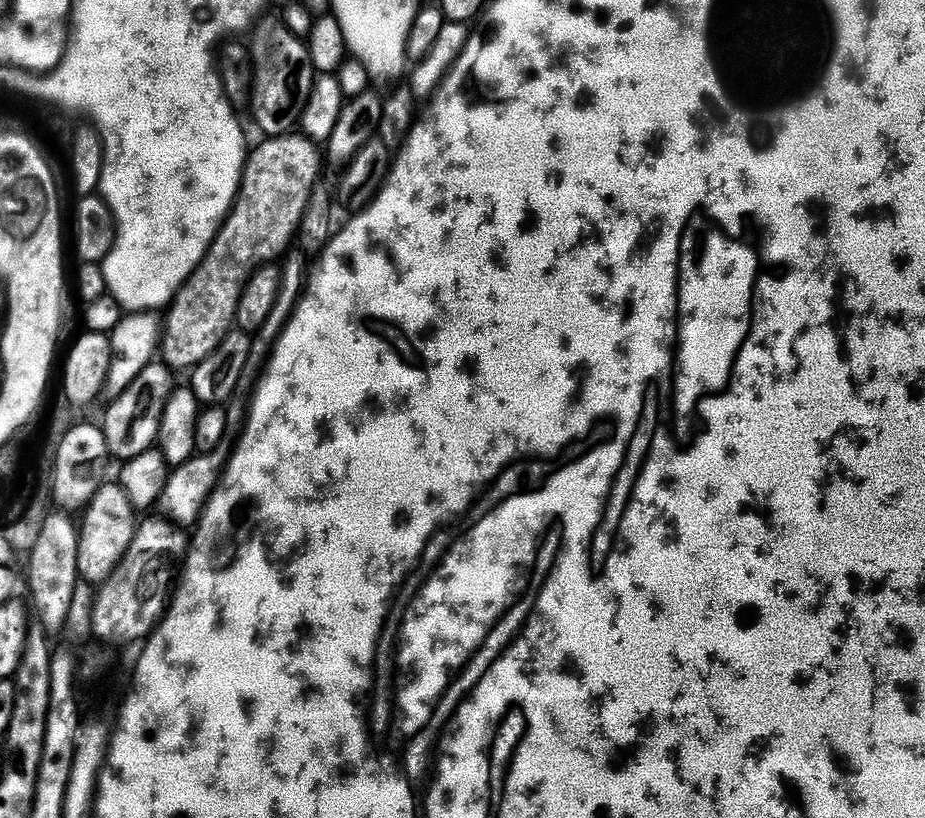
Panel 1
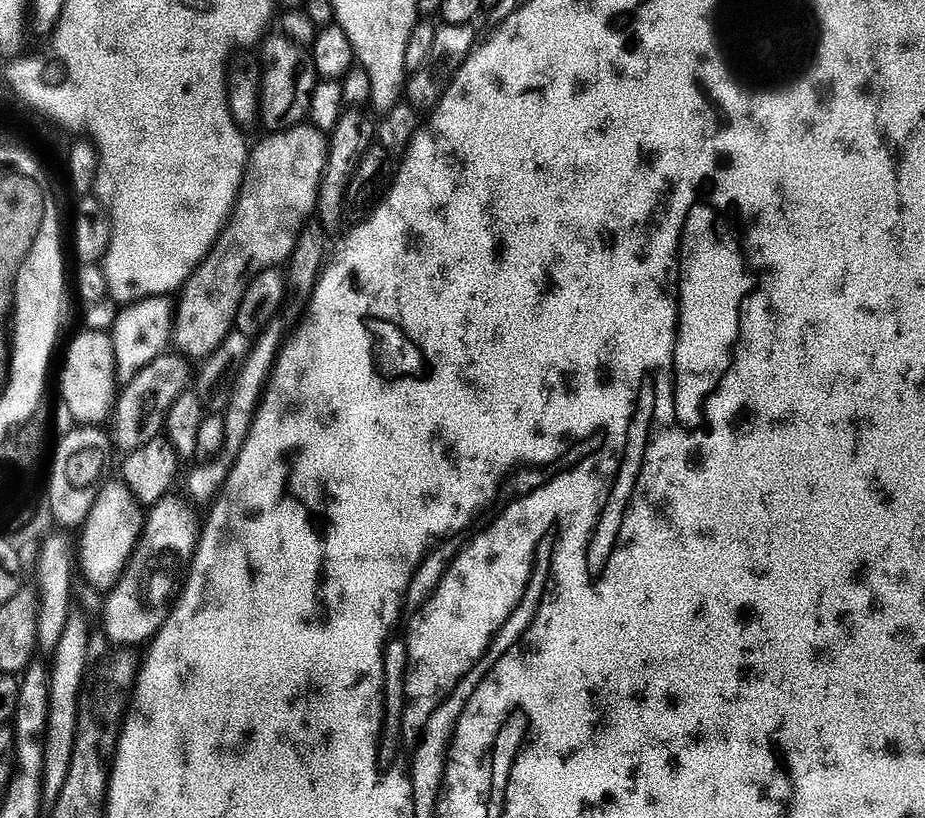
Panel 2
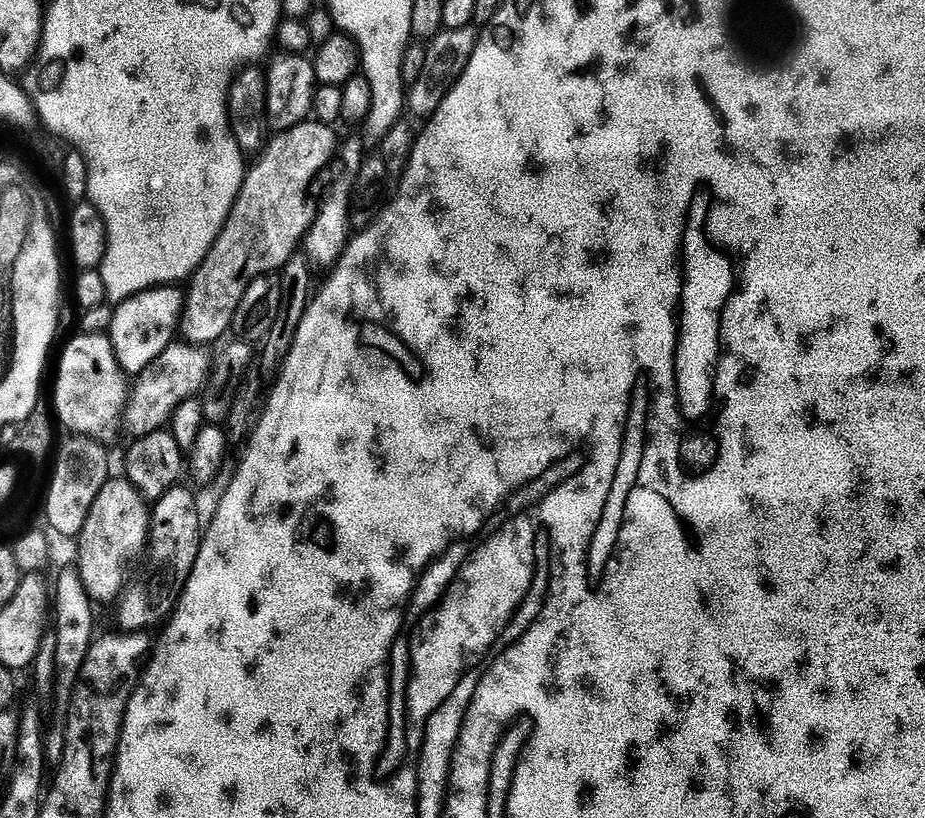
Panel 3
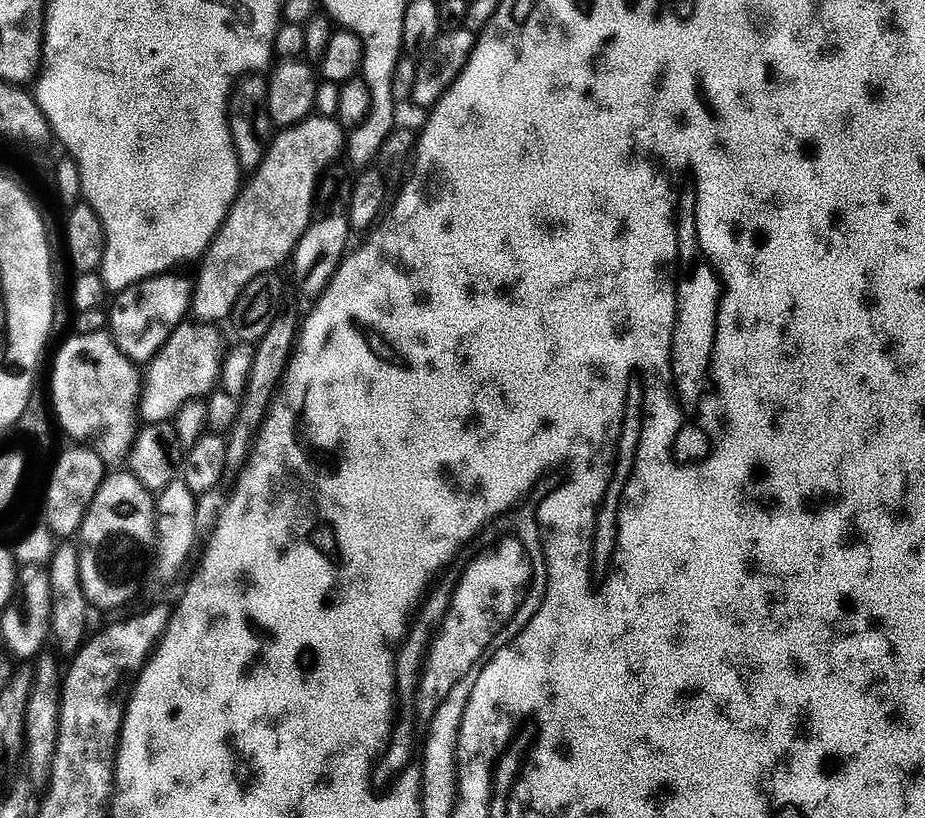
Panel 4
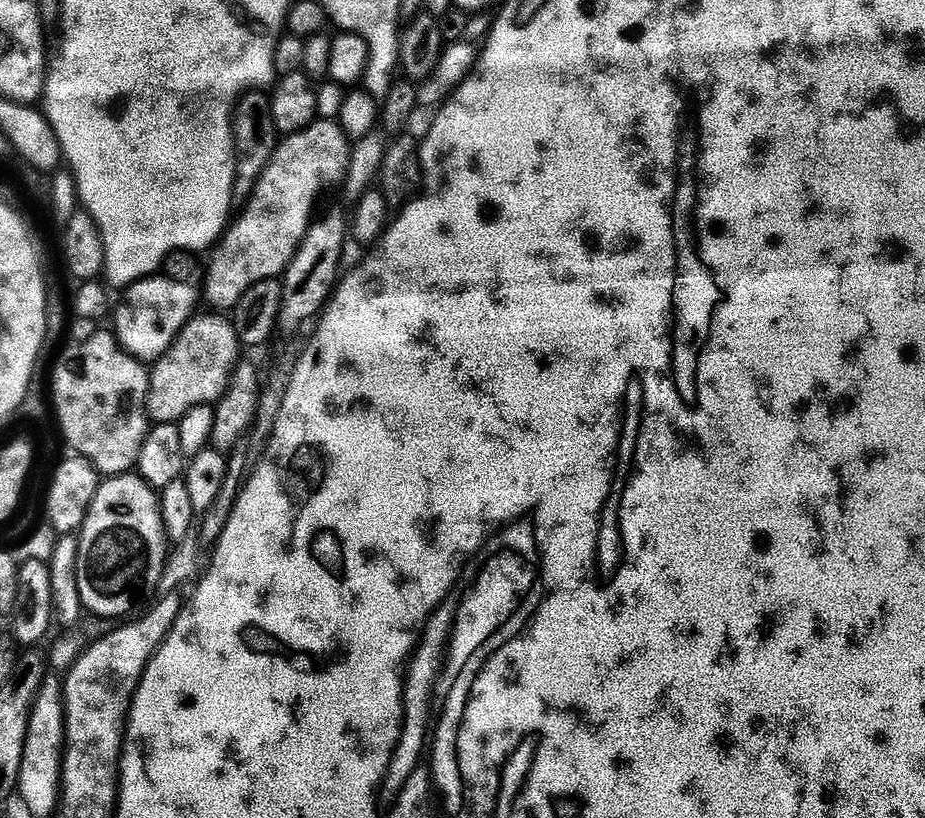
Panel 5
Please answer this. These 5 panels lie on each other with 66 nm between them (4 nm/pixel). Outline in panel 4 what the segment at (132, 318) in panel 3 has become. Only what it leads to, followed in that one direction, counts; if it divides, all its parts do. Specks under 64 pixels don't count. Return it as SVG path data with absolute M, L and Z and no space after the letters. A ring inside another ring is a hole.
M176 275L152 276L115 297L116 320L114 316L110 332L124 354L135 363L154 360L176 329L189 319L194 284L191 279L183 280Z

